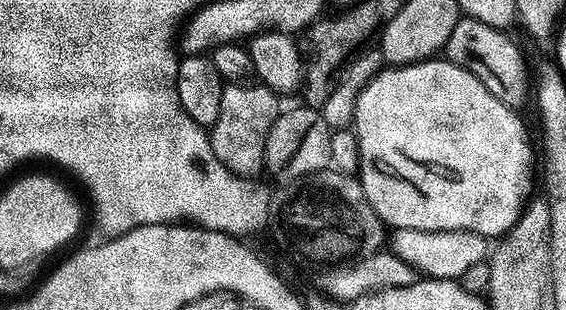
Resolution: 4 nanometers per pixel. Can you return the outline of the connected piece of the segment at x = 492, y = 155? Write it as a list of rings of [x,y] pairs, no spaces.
[[[428,60],[415,62],[411,66],[391,66],[380,70],[379,75],[359,93],[353,123],[359,141],[357,177],[379,219],[395,230],[468,230],[484,234],[488,240],[495,240],[506,234],[513,228],[513,224],[523,212],[523,207],[527,205],[527,189],[531,186],[531,142],[527,139],[527,130],[523,127],[522,120],[515,114],[518,113],[512,107],[501,104],[501,100],[497,100],[497,96],[493,96],[493,92],[489,92],[489,88],[485,88],[485,84],[477,80],[477,76],[473,76],[465,67],[454,66],[446,60]]]

